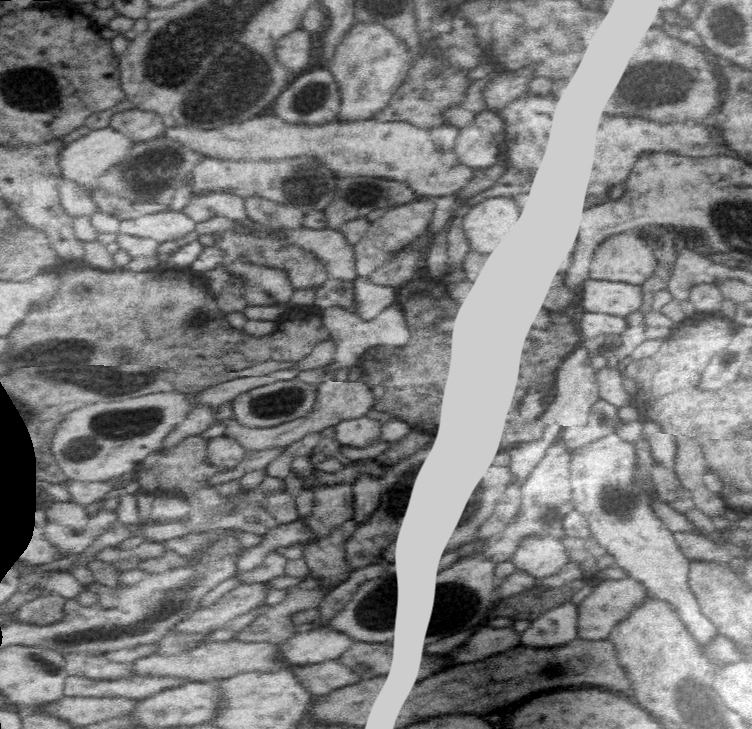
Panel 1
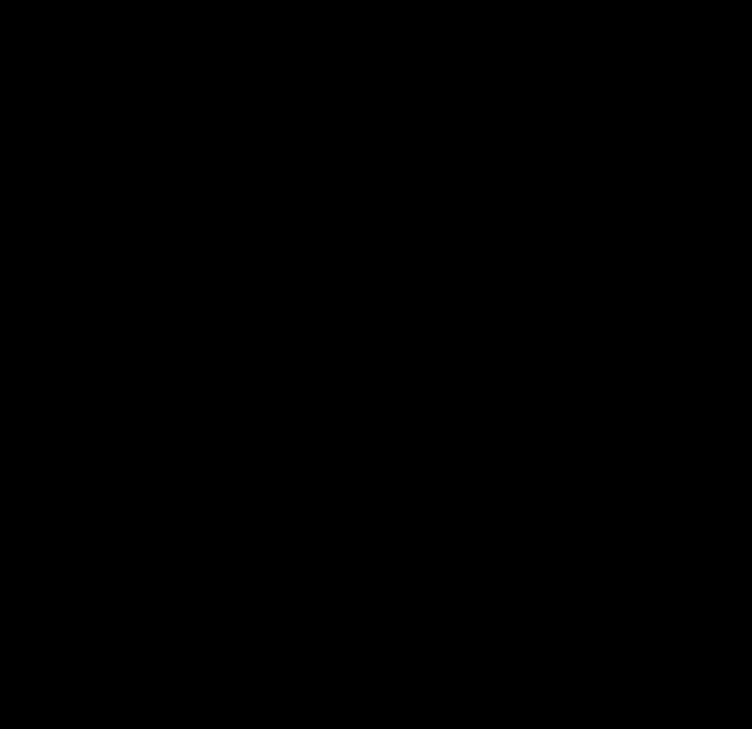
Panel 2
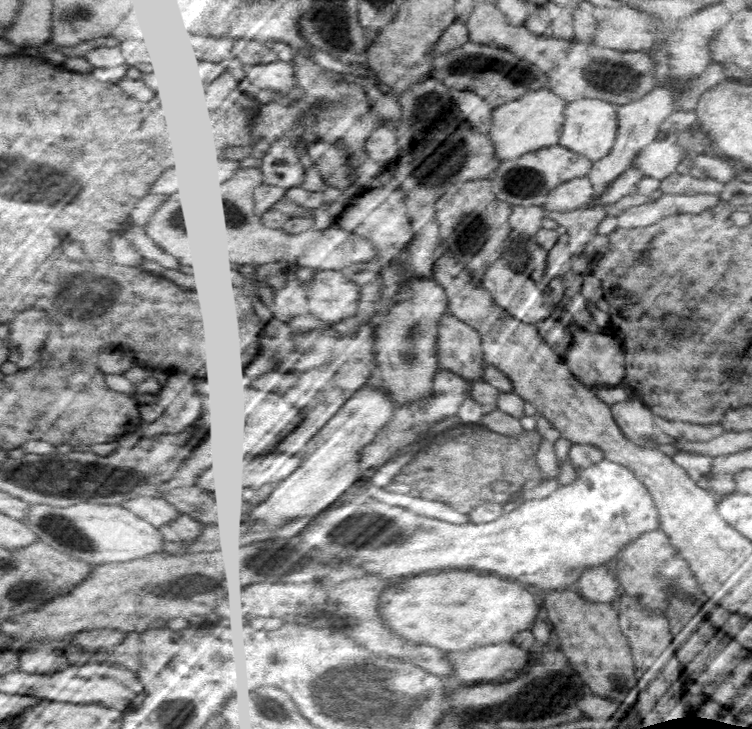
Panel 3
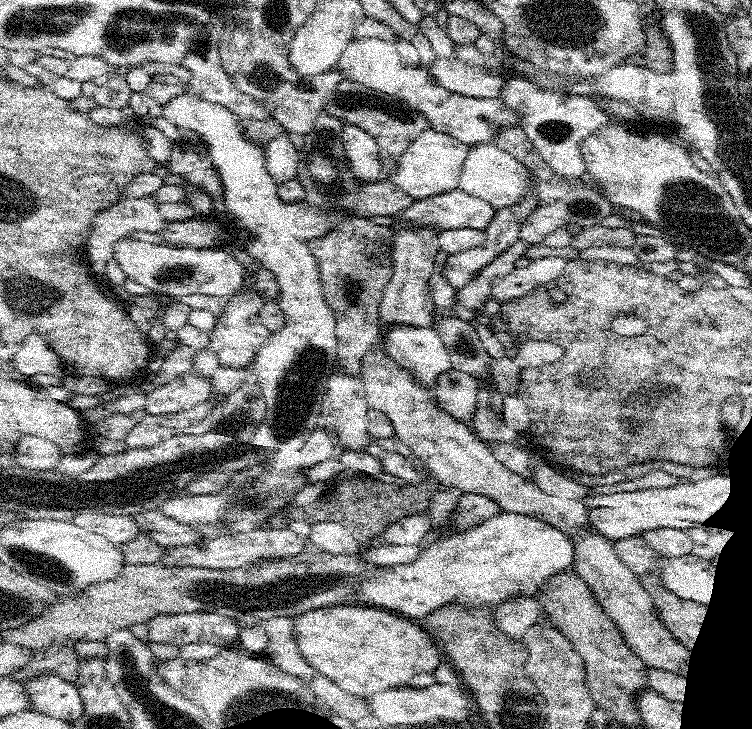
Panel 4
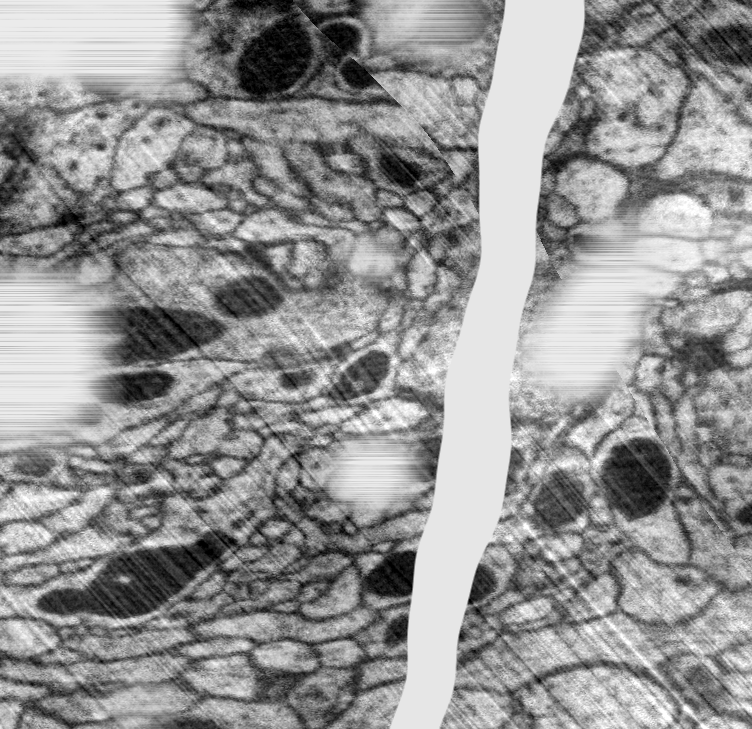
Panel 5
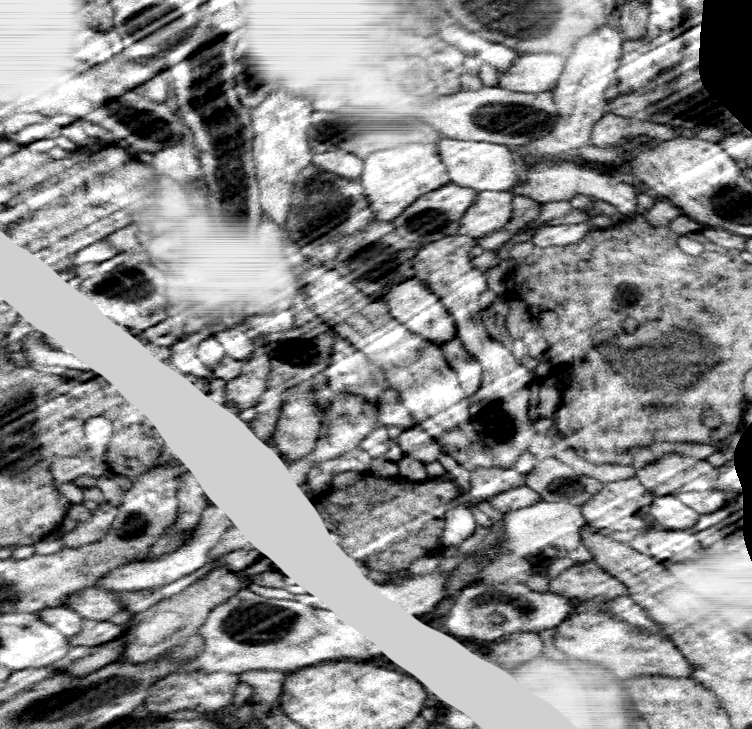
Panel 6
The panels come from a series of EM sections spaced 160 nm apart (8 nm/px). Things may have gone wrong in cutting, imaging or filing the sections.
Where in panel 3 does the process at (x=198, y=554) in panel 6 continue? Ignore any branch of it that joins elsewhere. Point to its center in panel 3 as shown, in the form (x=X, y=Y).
(x=269, y=469)

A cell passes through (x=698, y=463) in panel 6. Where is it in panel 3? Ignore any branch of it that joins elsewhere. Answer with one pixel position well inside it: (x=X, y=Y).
(x=732, y=442)

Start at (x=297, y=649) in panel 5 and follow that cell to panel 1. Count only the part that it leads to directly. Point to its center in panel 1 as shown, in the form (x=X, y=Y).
(x=266, y=707)

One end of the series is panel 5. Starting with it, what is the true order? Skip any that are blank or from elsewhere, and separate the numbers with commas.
5, 1, 4, 3, 6

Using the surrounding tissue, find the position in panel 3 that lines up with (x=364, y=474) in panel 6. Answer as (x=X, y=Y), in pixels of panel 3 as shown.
(x=455, y=425)

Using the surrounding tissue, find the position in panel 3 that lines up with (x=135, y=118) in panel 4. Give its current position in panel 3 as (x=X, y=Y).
(x=230, y=96)

